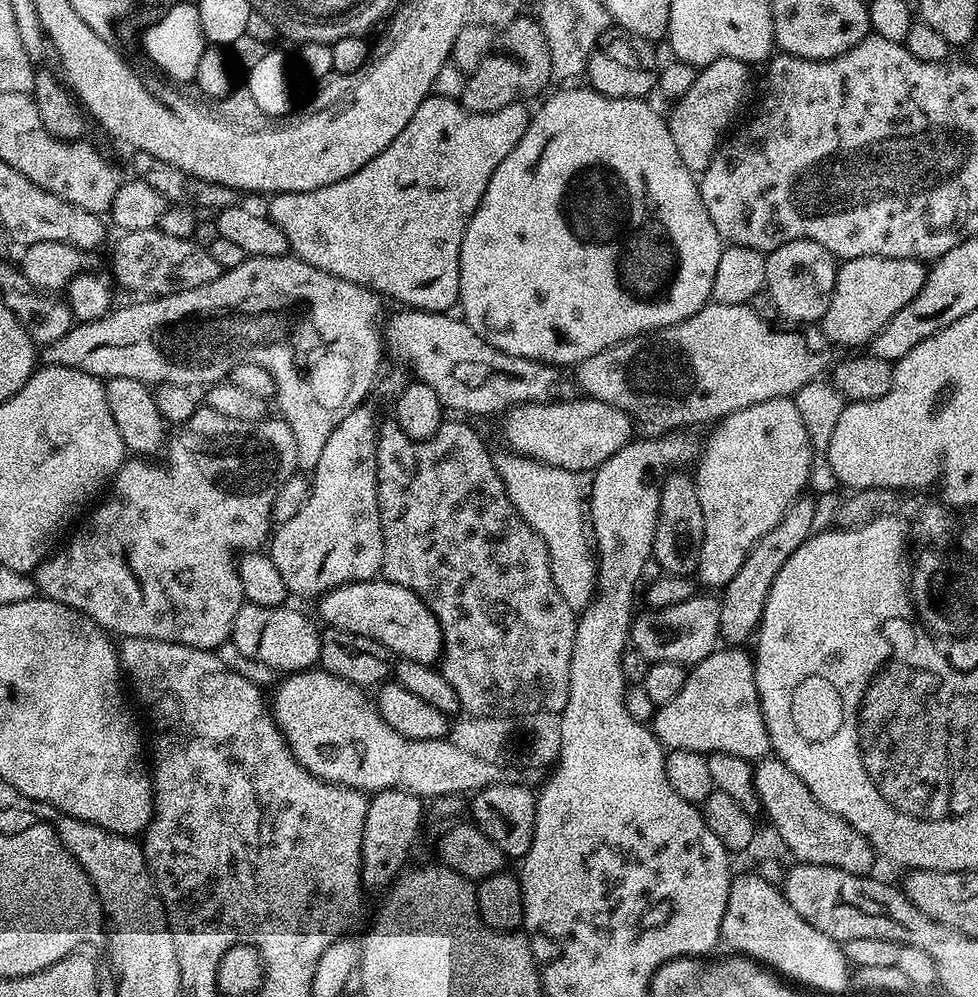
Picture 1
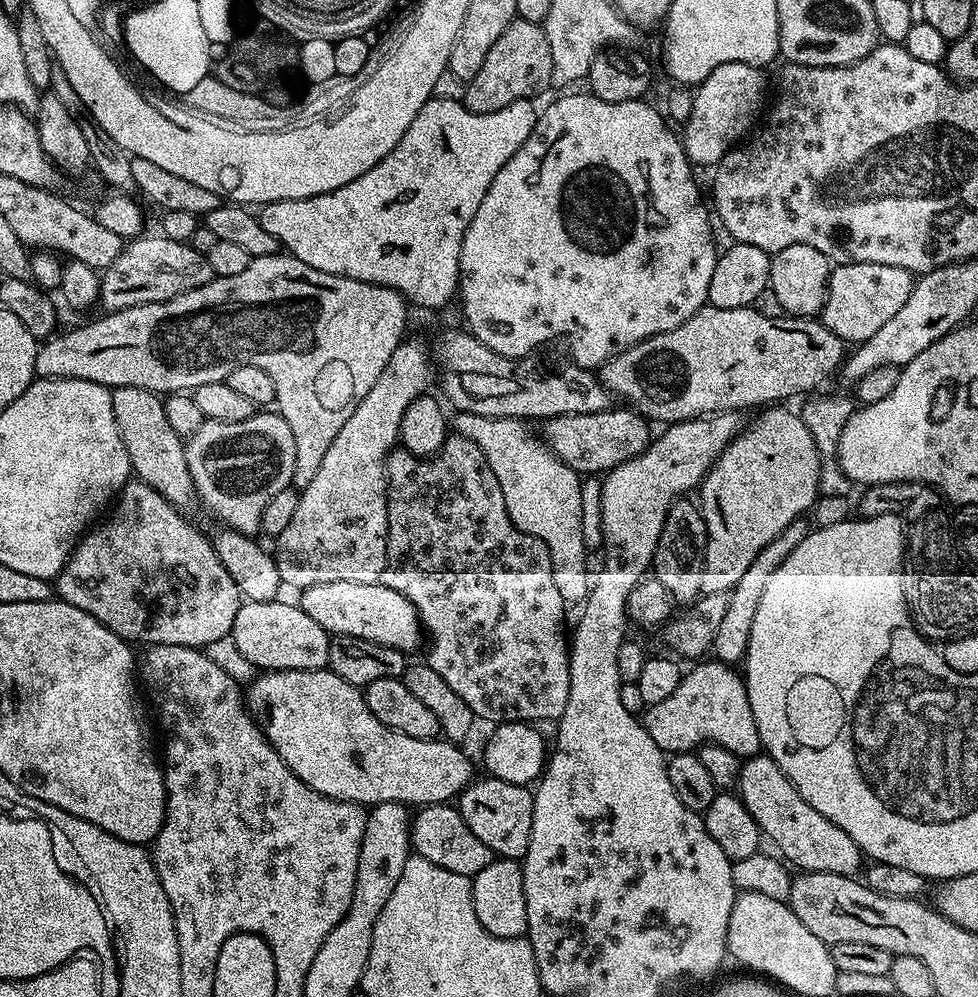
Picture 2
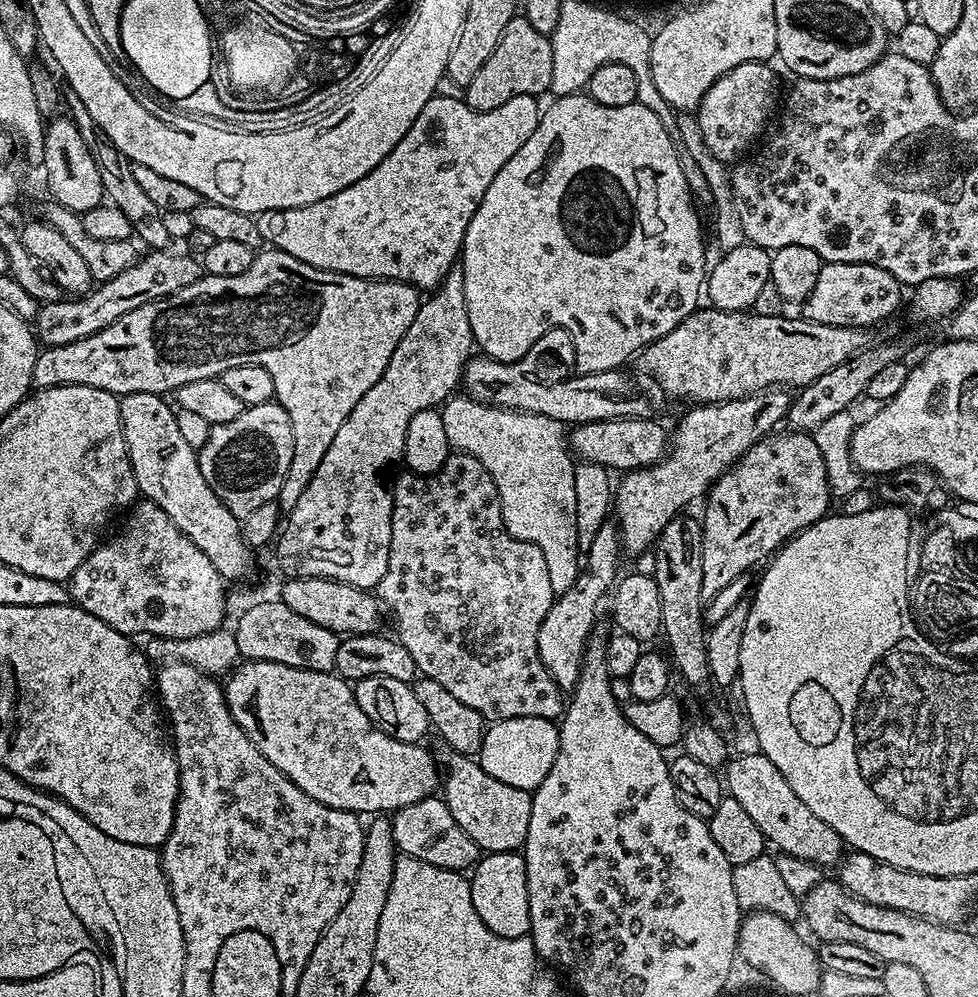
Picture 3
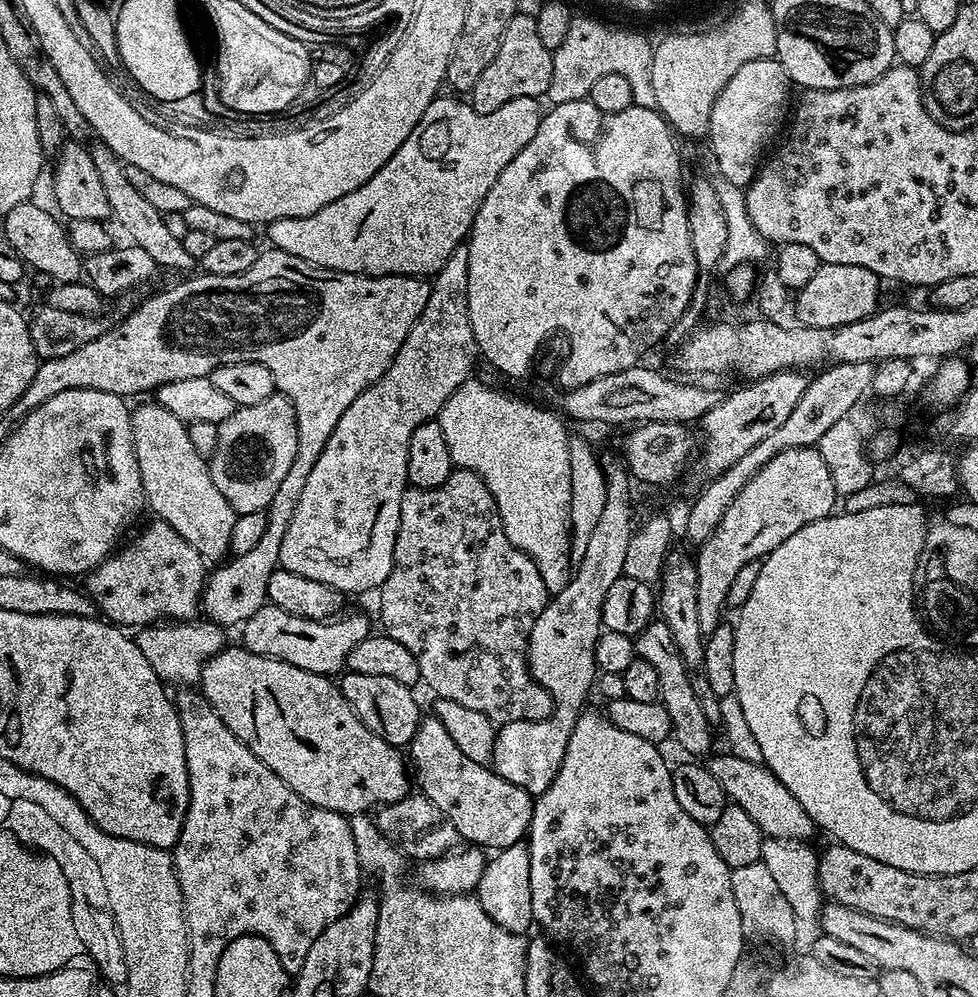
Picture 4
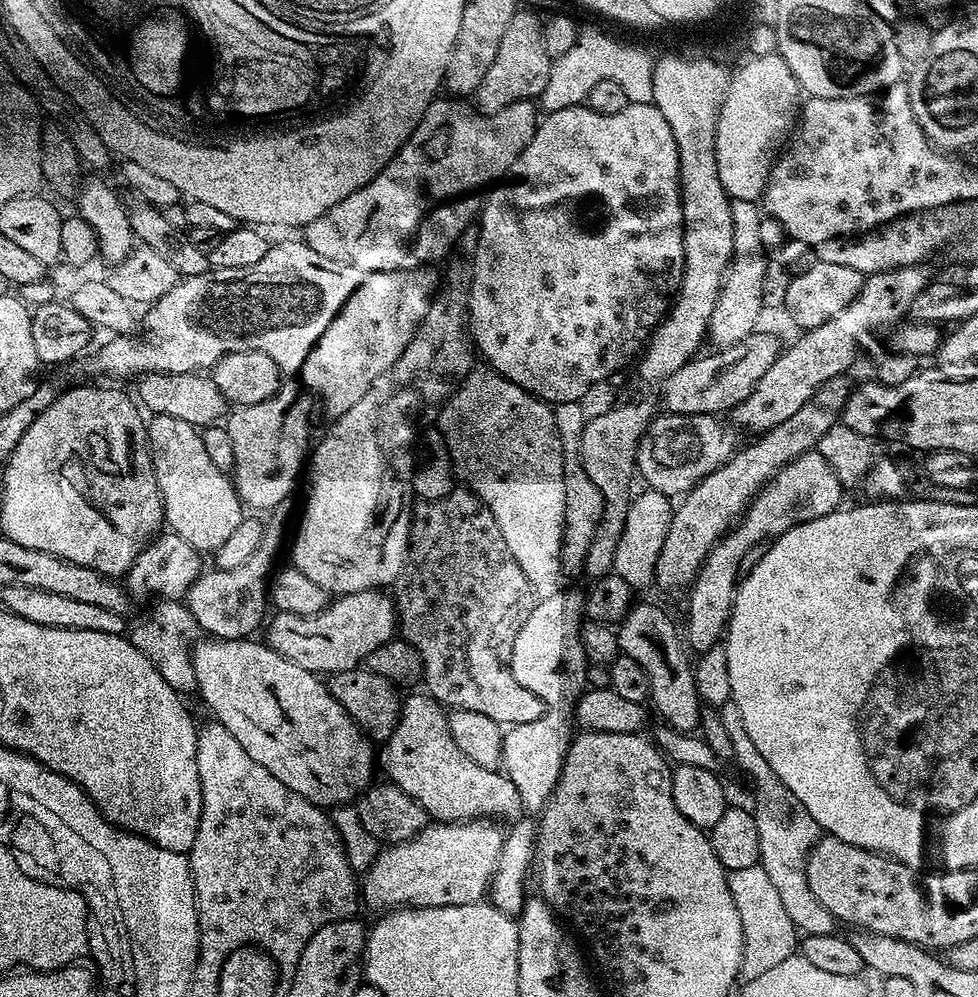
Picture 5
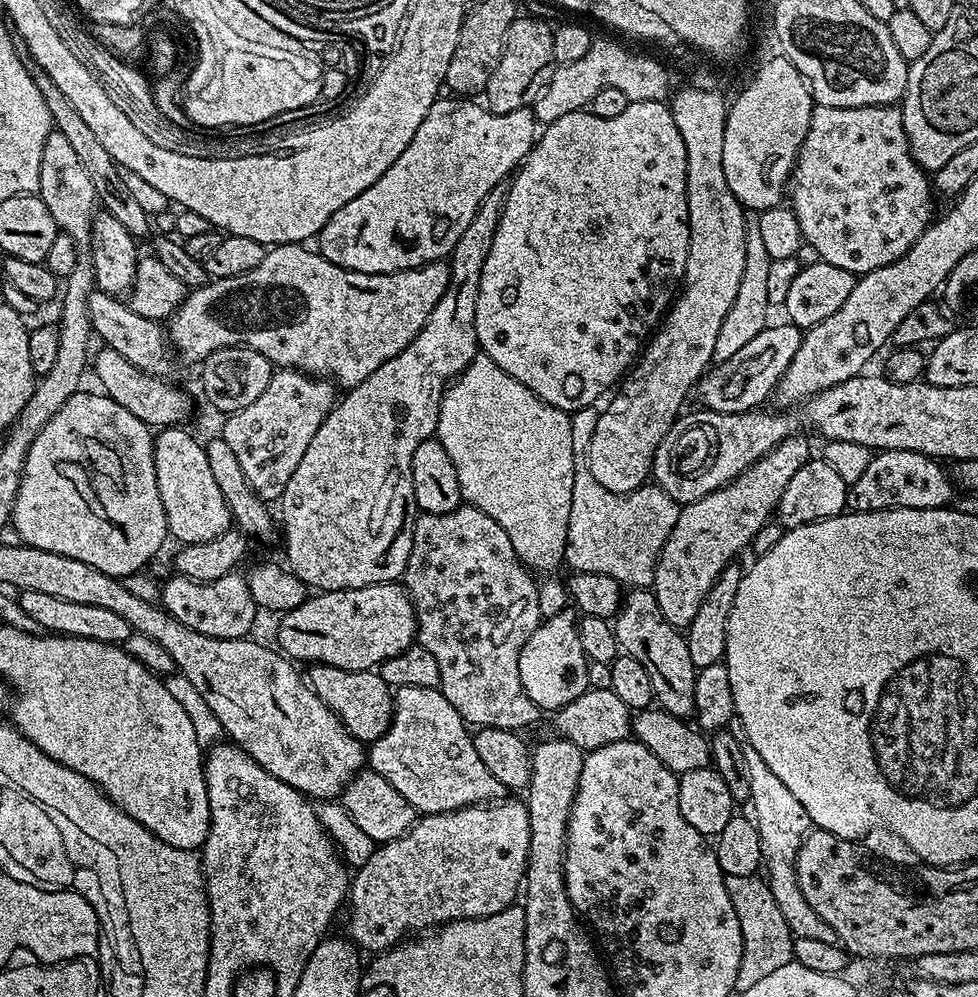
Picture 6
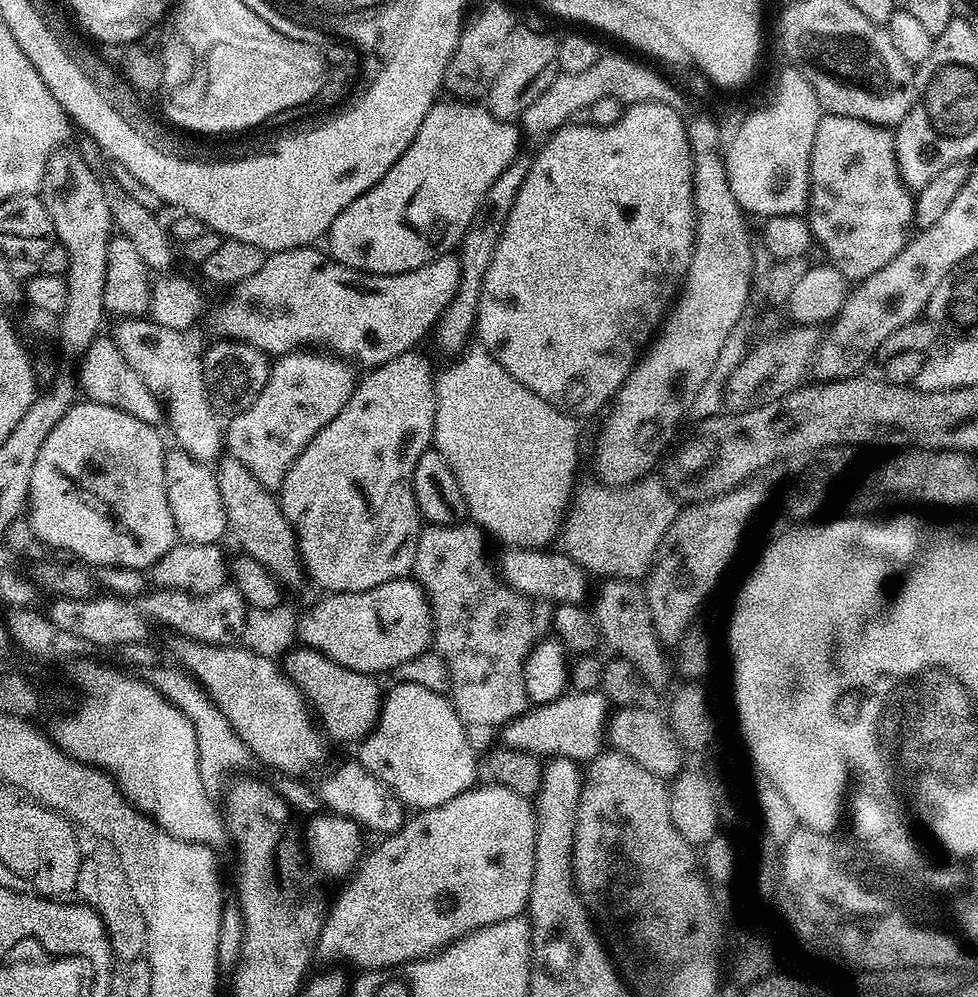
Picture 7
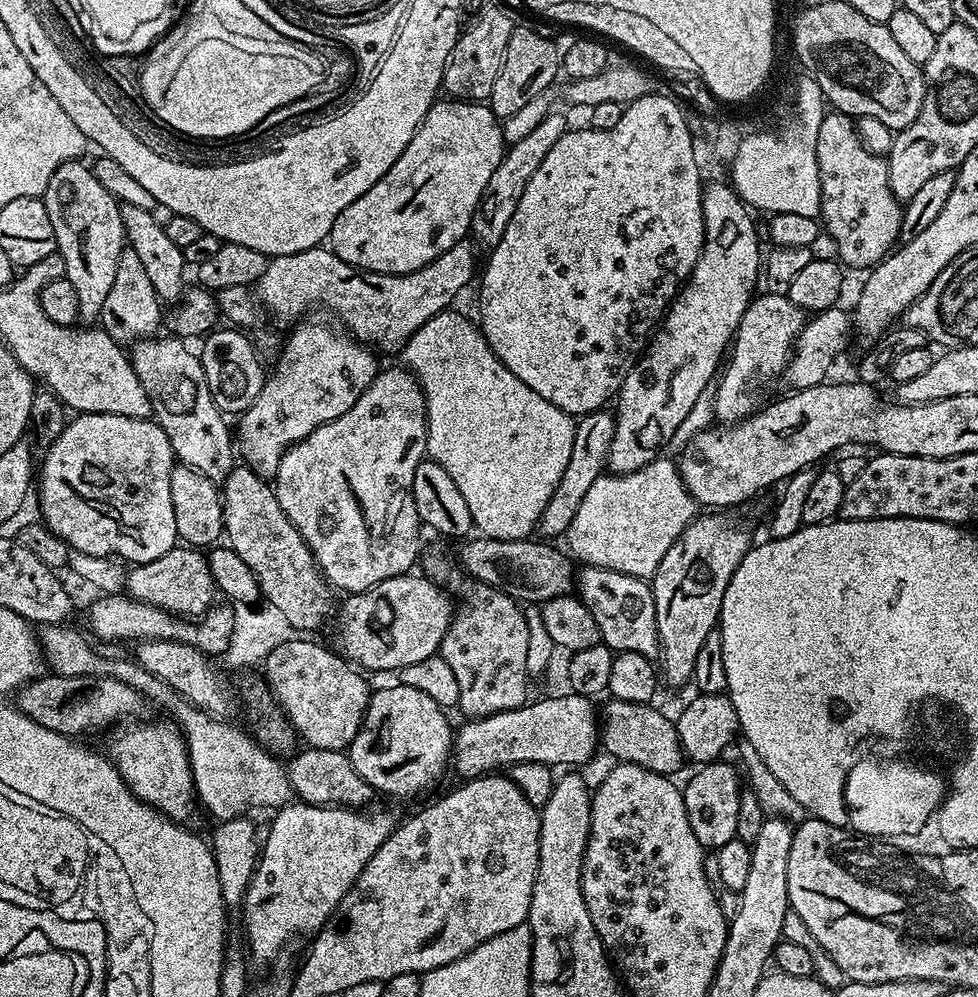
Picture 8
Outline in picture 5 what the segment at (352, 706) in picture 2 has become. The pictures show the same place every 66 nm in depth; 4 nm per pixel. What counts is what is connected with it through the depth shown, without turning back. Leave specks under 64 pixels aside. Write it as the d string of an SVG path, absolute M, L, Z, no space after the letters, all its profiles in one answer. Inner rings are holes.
M204 638L193 644L190 649L196 679L196 692L204 699L205 706L216 715L213 716L215 723L226 726L226 730L230 730L230 734L234 734L234 738L238 738L238 746L242 746L242 750L246 750L246 754L250 754L250 758L254 758L254 762L258 762L258 766L266 766L266 770L270 770L270 774L274 774L274 778L278 778L278 782L282 782L282 786L290 786L290 790L294 790L294 794L306 798L312 804L321 806L344 806L355 801L357 797L368 791L374 780L372 779L373 741L360 731L360 727L353 722L350 714L346 714L346 710L341 704L332 697L327 683L317 673L302 670L302 666L294 666L294 662L282 658L282 654L269 648L267 643L255 644L254 641L255 639L252 638L243 640Z

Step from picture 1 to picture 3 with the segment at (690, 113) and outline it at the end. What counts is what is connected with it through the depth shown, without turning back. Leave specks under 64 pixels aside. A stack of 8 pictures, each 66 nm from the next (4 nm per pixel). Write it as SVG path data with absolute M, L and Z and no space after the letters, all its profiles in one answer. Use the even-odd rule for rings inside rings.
M755 60L742 66L734 66L702 98L695 113L701 126L702 139L710 148L711 154L725 162L736 162L745 155L752 143L757 143L756 135L764 128L764 123L772 116L772 107L777 107L776 72L768 62Z

